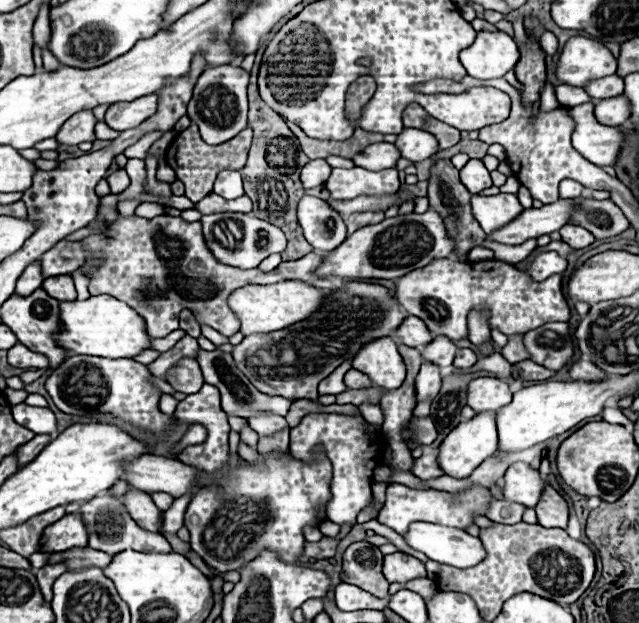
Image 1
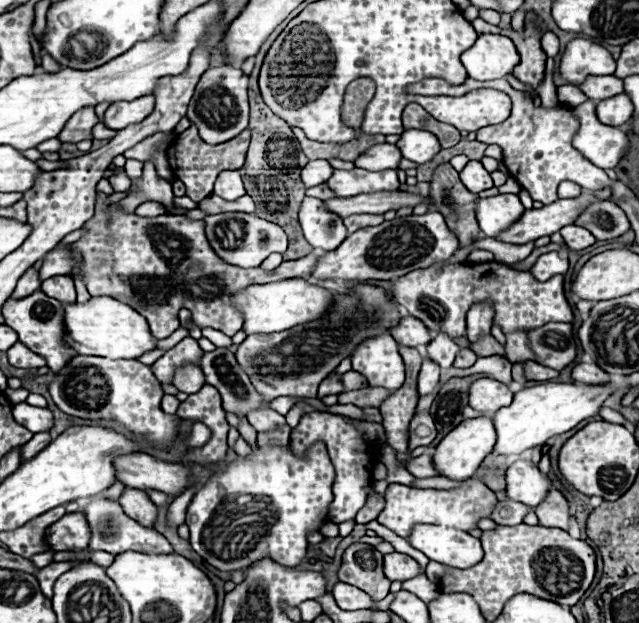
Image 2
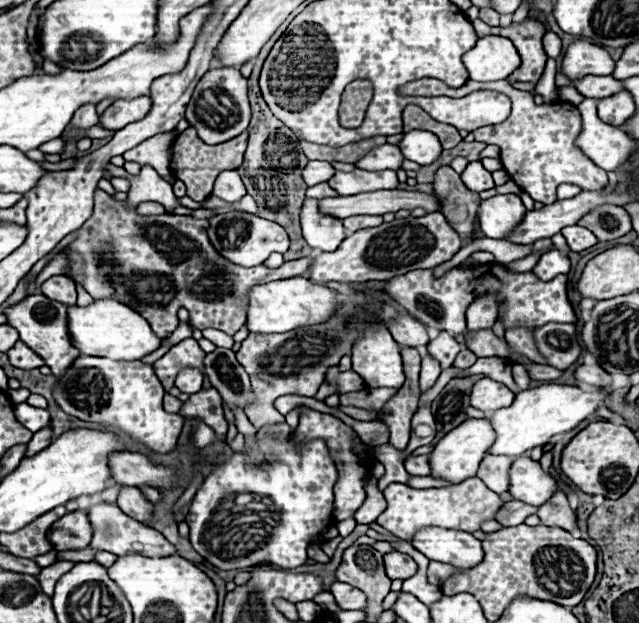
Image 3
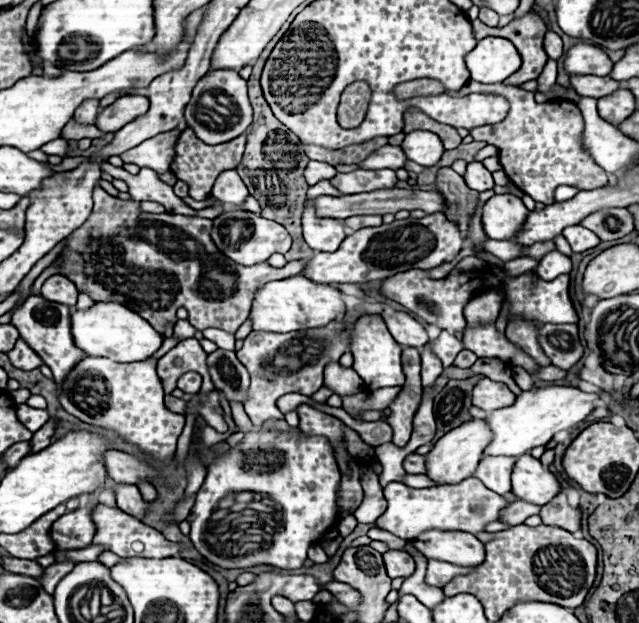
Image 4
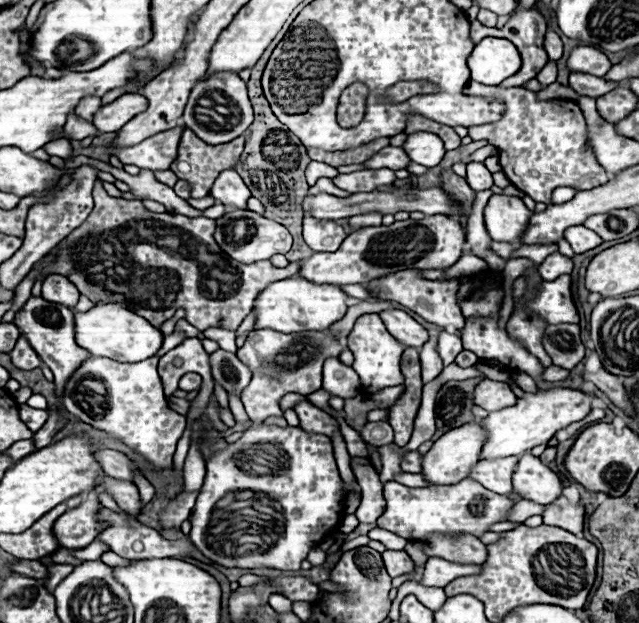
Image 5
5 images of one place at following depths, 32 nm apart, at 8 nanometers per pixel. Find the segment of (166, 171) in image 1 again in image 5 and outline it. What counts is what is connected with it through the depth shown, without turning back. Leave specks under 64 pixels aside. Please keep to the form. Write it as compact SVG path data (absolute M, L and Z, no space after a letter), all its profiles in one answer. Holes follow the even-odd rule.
M176 126L172 130L166 130L164 134L154 134L152 138L146 138L136 146L124 148L114 156L118 156L122 164L134 164L148 170L168 170L170 164L176 160L180 136L182 128Z

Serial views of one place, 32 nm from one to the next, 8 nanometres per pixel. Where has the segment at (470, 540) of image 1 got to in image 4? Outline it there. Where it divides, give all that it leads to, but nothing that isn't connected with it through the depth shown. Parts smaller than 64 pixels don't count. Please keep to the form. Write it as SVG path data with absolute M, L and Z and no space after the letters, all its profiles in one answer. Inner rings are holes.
M426 530L412 542L426 558L442 560L456 566L478 566L484 562L484 544L464 532L454 530Z

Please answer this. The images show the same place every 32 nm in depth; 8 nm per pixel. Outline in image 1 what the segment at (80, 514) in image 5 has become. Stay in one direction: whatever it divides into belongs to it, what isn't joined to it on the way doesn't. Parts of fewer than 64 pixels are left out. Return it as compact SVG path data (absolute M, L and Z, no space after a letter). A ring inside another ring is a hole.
M66 514L60 518L60 522L54 522L48 526L40 538L40 552L54 554L54 552L64 552L74 546L86 546L88 534L84 530L80 514Z

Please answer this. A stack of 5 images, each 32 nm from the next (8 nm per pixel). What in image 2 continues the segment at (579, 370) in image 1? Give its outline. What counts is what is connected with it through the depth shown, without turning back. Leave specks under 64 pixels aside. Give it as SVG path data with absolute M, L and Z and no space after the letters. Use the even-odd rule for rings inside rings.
M580 362L572 368L572 378L578 382L586 382L586 384L610 382L610 376L604 370L600 370L596 364L586 364L586 362Z

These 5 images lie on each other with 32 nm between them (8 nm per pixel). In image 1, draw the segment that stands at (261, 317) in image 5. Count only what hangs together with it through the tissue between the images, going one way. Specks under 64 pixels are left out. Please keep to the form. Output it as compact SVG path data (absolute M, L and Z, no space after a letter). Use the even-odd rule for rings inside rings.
M288 280L288 282L280 282L272 286L238 288L234 294L228 296L228 306L240 320L240 332L248 336L248 334L266 334L266 332L282 330L284 326L290 326L308 318L320 308L322 298L324 298L322 290L300 280Z

